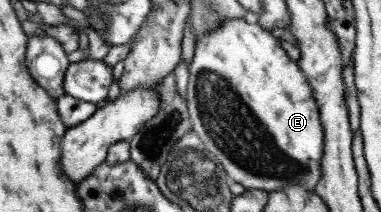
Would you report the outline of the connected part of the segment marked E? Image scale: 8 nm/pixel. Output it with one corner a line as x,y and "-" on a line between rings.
225,19
225,23
219,28
210,29
204,33
203,39
196,45
195,53
190,63
190,82
188,83
188,107
193,130
203,140
207,149
214,153
220,163
225,166
227,173
233,181
240,183
246,189
265,190
276,192
289,187
289,184
303,186
312,190
317,183
323,179
321,172
321,157
323,157
323,143
325,133
321,124
320,109
317,107
315,96
313,96
311,85
306,74
300,69
297,61
291,61
287,51
281,47
279,39
273,37
268,29
257,23
257,19
245,21
245,19

